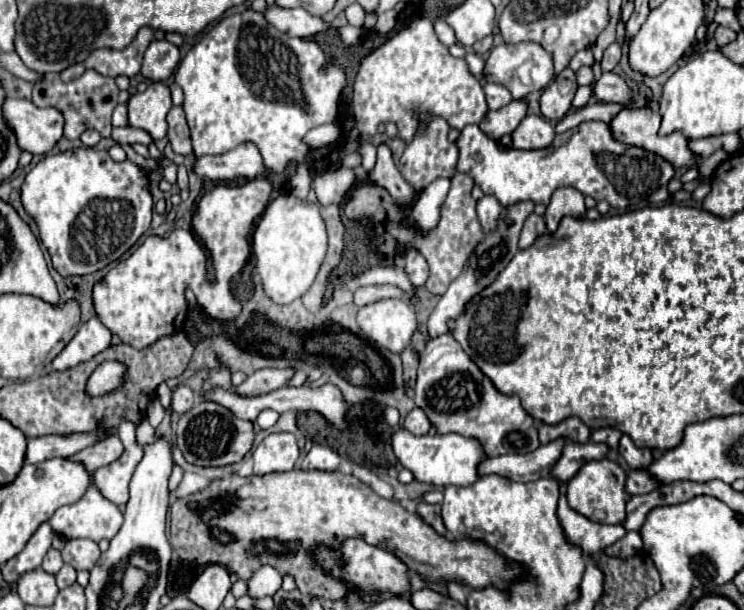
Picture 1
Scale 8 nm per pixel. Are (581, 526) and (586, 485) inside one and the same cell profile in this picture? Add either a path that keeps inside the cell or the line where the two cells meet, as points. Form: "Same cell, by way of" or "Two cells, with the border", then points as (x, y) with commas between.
Two cells, with the border (565, 491), (568, 505), (574, 511), (580, 513), (580, 515), (584, 515), (584, 517), (588, 517), (593, 522), (601, 523), (602, 525), (624, 524)

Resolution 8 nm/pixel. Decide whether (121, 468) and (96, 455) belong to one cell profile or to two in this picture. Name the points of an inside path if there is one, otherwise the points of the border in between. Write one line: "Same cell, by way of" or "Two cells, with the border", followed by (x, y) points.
Two cells, with the border (91, 474), (96, 469), (109, 465), (112, 461), (116, 461), (116, 459), (122, 456), (124, 446), (122, 439), (117, 434)

